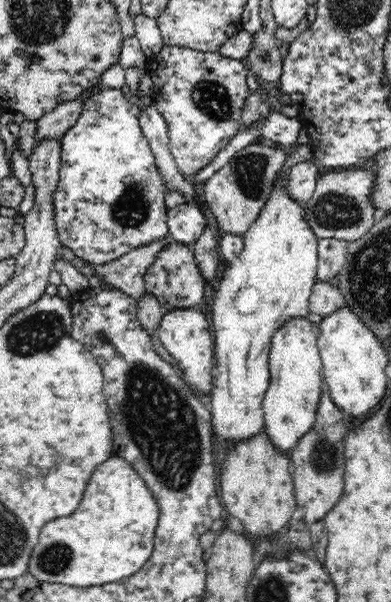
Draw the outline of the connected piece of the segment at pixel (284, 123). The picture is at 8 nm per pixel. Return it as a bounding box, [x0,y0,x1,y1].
[262,112,301,146]

